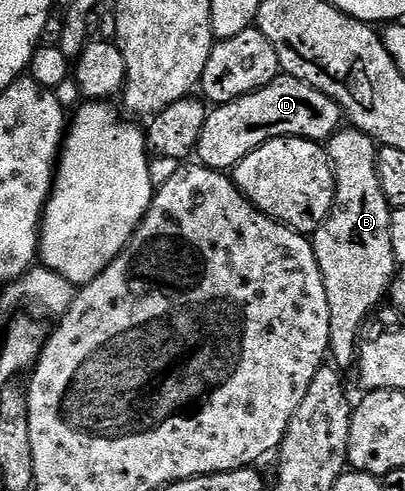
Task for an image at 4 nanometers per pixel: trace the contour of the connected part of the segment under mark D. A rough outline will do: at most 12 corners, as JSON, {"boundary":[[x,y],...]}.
{"boundary":[[281,75],[215,106],[195,156],[231,171],[279,137],[324,143],[336,102]]}

